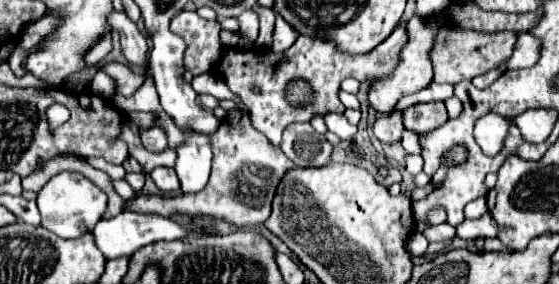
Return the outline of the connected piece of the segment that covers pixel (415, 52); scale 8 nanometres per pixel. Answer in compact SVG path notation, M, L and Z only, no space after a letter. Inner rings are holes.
M412 17L408 21L406 29L408 29L408 41L406 41L404 49L400 51L400 61L398 61L396 69L392 71L392 77L384 77L384 81L376 81L376 85L370 85L368 105L374 107L378 113L390 113L400 97L412 95L412 93L416 93L416 91L420 91L432 83L432 63L430 63L428 51L434 45L436 19L434 17L432 19Z

